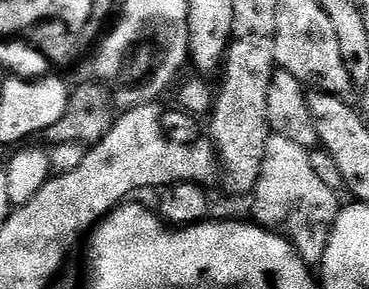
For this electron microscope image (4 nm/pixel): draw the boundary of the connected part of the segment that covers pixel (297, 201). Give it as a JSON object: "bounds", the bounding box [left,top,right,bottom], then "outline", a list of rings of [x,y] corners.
{"bounds":[251,133,341,267],"outline":[[[274,133],[270,134],[264,155],[263,170],[260,171],[260,177],[251,199],[253,200],[252,220],[256,224],[288,238],[296,246],[305,263],[311,267],[317,267],[320,266],[325,254],[328,236],[323,233],[319,235],[315,229],[330,226],[337,214],[340,213],[341,202],[339,203],[337,197],[336,190],[327,187],[327,183],[324,183],[323,179],[320,179],[319,175],[316,174],[311,163],[310,150],[300,147],[299,143],[294,143],[291,139]]]}

